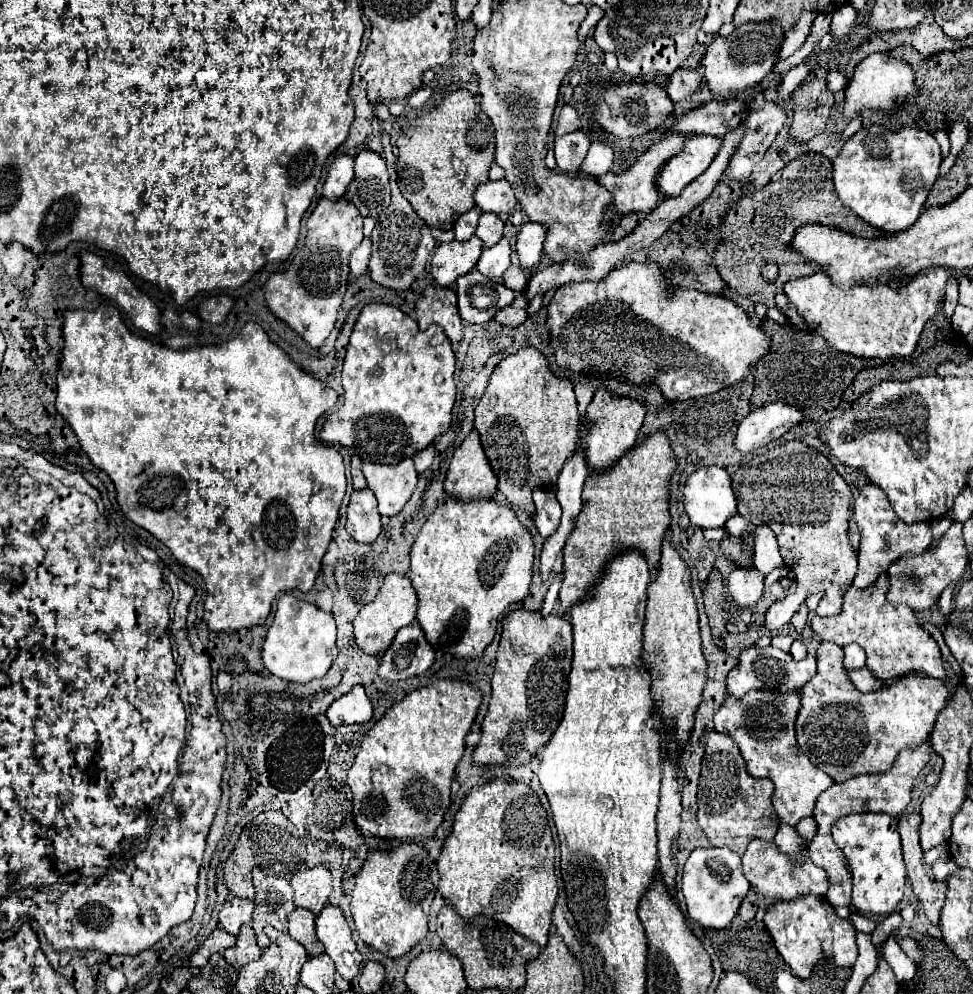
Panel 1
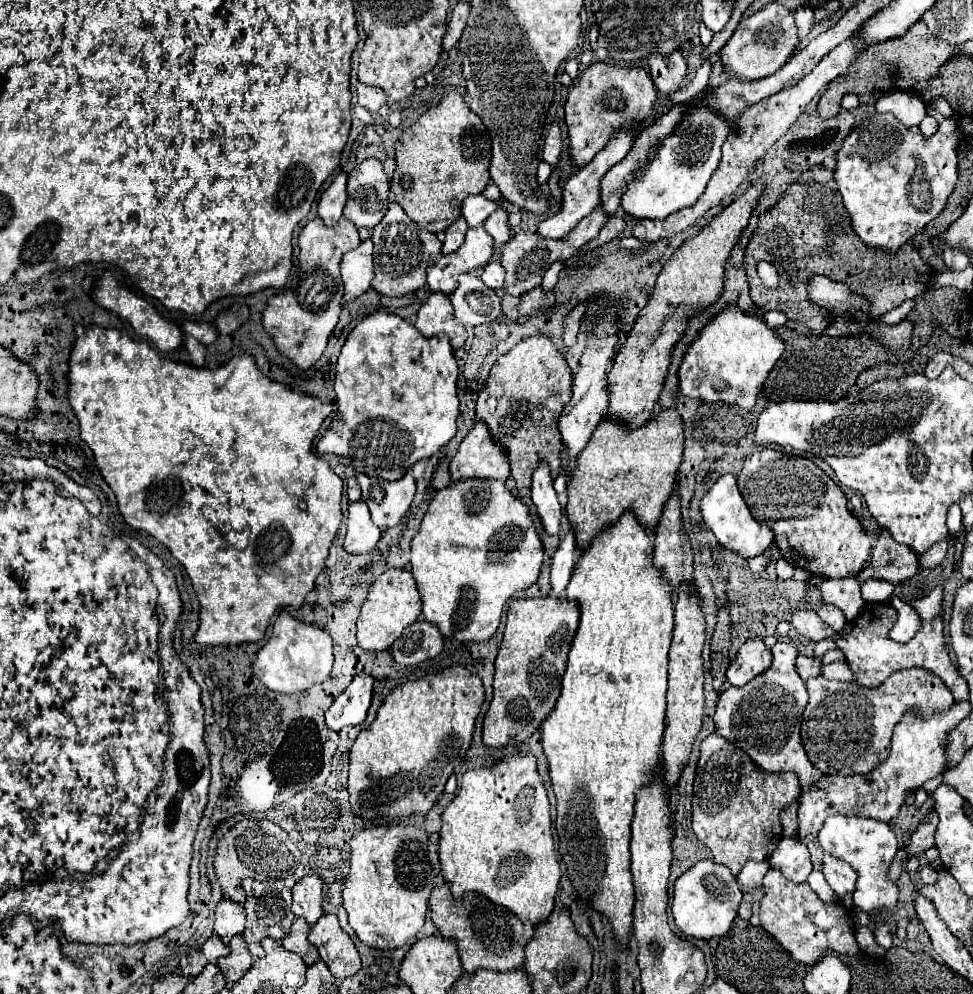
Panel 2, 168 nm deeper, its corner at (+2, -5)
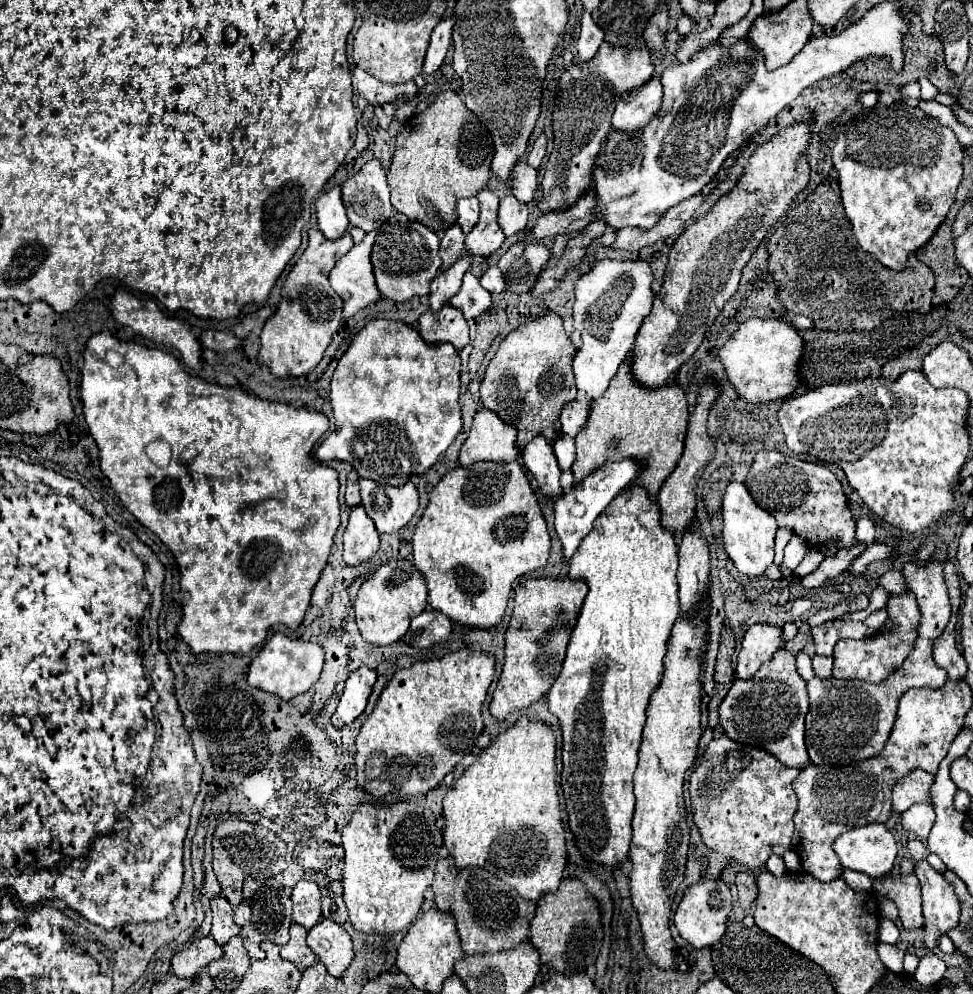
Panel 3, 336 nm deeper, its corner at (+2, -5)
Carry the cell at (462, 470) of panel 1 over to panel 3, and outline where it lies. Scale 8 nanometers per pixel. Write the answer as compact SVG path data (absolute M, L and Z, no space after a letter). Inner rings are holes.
M480 409L474 415L472 429L460 449L460 467L470 467L478 461L518 461L520 453L514 447L516 429L502 423L494 411Z

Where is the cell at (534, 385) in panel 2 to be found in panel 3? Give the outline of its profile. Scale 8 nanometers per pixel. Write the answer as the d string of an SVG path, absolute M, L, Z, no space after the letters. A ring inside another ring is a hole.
M548 313L544 317L534 319L532 323L520 325L516 331L512 331L496 351L494 359L490 361L484 381L480 385L480 403L484 409L494 411L506 425L516 427L518 439L516 447L522 449L538 435L544 435L550 443L554 443L562 431L560 431L560 411L566 403L574 401L576 397L576 385L574 385L574 373L572 373L572 359L574 359L574 345L568 339L562 319L556 313Z

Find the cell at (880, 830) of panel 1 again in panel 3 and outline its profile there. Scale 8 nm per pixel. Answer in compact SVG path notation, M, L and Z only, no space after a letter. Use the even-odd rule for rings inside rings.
M870 823L846 831L834 841L832 847L842 867L870 877L890 873L896 859L896 839L882 823Z

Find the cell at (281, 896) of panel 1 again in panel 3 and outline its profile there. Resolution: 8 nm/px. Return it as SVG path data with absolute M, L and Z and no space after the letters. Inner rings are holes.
M248 877L244 881L242 887L242 903L236 907L236 915L234 921L238 925L242 925L240 937L244 941L244 947L248 951L248 955L252 959L262 959L264 953L260 949L260 943L264 939L276 943L276 945L284 945L288 941L288 929L292 925L292 901L290 901L290 893L284 891L284 887L280 885L280 881L276 879L254 879Z

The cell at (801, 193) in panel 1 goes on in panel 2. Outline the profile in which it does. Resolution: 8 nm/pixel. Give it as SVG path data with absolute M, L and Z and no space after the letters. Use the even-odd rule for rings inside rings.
M826 167L808 169L788 187L778 205L760 217L746 249L744 267L750 283L750 295L760 309L784 311L788 319L806 323L814 333L826 329L832 321L832 313L828 313L826 307L816 305L808 295L808 283L814 275L846 283L854 295L860 295L870 303L870 317L888 313L900 307L906 299L922 295L934 275L912 243L902 245L896 255L864 245L850 225L850 215L842 205L840 191L836 189L834 171ZM758 261L768 261L778 269L776 289L768 289L760 281L756 273Z

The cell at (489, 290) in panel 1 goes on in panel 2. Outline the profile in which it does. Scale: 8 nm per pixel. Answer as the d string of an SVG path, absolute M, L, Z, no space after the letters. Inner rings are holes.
M470 273L460 277L460 285L450 295L450 301L454 307L454 317L464 327L490 323L500 315L500 299L496 291L486 287L480 277Z

